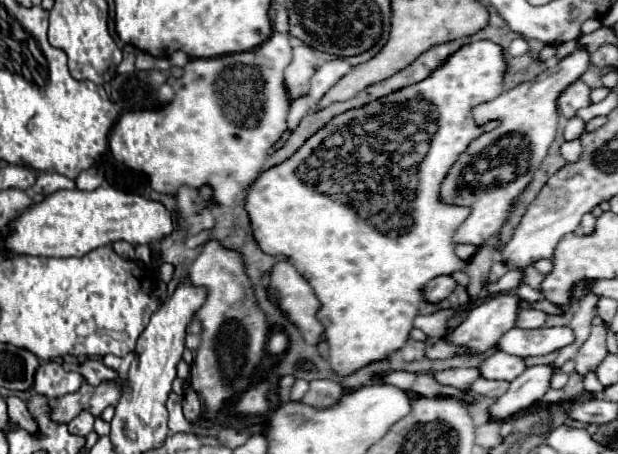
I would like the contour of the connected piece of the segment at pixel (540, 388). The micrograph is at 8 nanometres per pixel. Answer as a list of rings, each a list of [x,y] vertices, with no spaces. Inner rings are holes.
[[[535,365],[527,367],[515,381],[511,381],[511,387],[505,395],[497,399],[497,403],[491,407],[491,419],[493,421],[505,421],[527,407],[531,407],[535,401],[541,401],[541,397],[551,387],[551,375],[555,367],[549,365]]]

